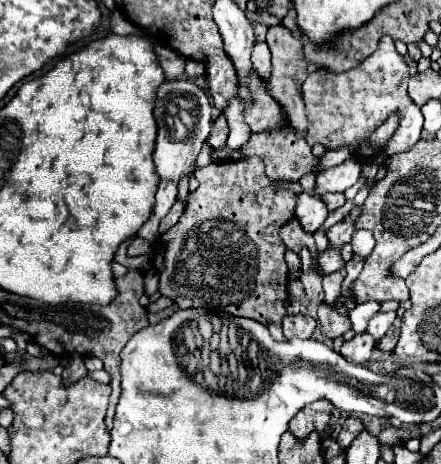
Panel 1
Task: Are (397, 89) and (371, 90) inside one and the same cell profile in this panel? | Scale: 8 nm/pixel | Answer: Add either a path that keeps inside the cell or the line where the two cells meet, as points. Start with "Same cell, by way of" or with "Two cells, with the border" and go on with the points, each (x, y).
Same cell, by way of (384, 88)

